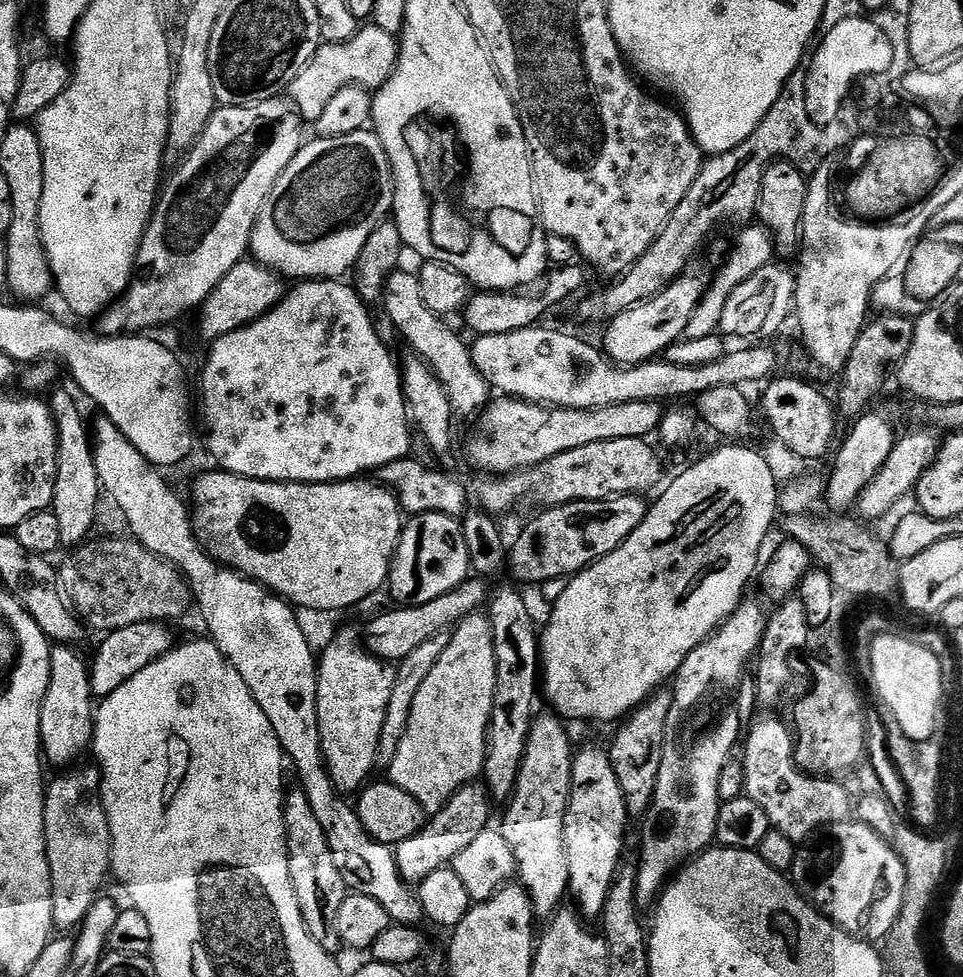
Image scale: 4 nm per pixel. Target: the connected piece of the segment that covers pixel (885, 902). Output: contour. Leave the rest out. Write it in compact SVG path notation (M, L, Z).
M840 822L840 836L844 836L844 864L816 892L816 907L842 931L865 942L883 941L902 910L906 890L904 864L895 847L870 826Z

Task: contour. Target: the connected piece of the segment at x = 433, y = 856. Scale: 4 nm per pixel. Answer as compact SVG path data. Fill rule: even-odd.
M473 782L459 788L437 812L431 813L430 819L414 838L406 838L406 842L395 845L396 865L402 878L410 886L418 886L434 874L434 870L449 867L466 846L472 845L488 827L492 816L493 801L483 783Z

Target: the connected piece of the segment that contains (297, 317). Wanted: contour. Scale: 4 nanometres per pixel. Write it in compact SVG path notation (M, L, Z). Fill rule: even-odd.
M305 280L297 283L296 288L289 291L282 297L277 304L264 316L259 316L253 324L248 324L244 328L234 330L230 334L226 334L222 338L211 341L208 352L208 357L204 360L204 369L200 372L200 408L198 404L198 412L204 415L204 444L208 447L208 452L217 460L219 467L225 472L241 476L242 478L250 478L251 480L277 480L280 484L339 484L346 480L356 480L363 472L375 473L377 470L384 468L390 462L398 462L405 459L409 455L408 452L412 448L412 436L414 440L414 432L410 427L408 419L408 405L404 402L404 388L400 385L400 378L402 375L398 364L392 361L388 354L389 347L379 340L378 335L374 334L374 326L372 325L372 312L369 307L357 295L356 289L352 287L351 283L341 282L340 280Z

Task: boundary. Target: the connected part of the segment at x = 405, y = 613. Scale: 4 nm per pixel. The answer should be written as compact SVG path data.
M469 578L459 584L454 590L442 594L442 598L434 598L434 602L426 602L422 606L406 608L393 607L391 612L382 614L382 618L367 621L365 632L362 632L362 643L373 656L385 662L399 662L411 654L422 642L432 638L439 632L455 629L460 621L473 615L477 610L485 607L490 596L490 588L480 578Z

